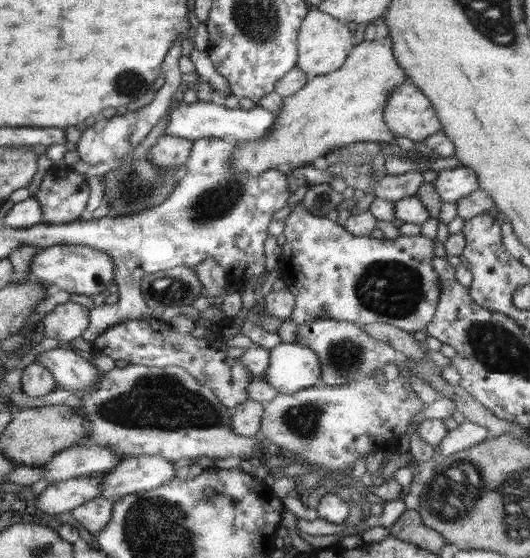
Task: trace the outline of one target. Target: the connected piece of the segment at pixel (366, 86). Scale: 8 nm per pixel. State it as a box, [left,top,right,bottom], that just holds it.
[231,35,409,176]

